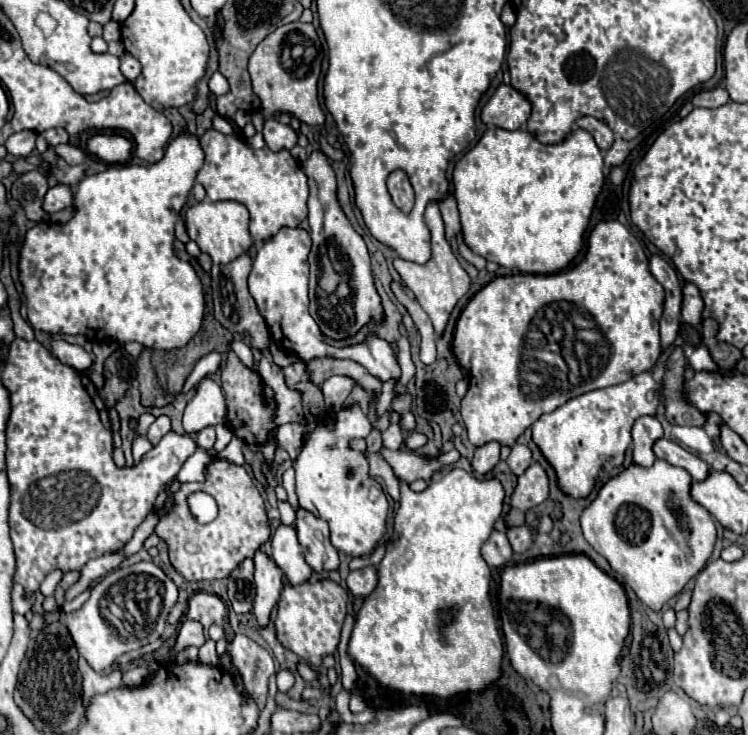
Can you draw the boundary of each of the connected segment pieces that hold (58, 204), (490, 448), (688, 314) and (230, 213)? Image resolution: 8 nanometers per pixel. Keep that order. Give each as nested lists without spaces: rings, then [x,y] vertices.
[[[55,186],[55,188],[49,188],[49,192],[45,194],[45,212],[47,214],[55,214],[67,206],[71,206],[73,202],[73,192],[69,186]]]
[[[487,442],[483,446],[475,448],[473,454],[473,468],[479,474],[487,474],[493,470],[493,466],[499,462],[499,452],[501,452],[501,444],[499,442]]]
[[[685,282],[683,284],[683,302],[681,302],[683,320],[691,326],[699,326],[701,308],[703,308],[703,300],[701,300],[701,294],[699,294],[697,286],[691,284],[691,282]]]
[[[233,200],[197,202],[187,208],[187,218],[185,218],[185,228],[189,238],[199,244],[201,252],[211,256],[213,264],[227,264],[229,260],[235,260],[239,254],[251,248],[251,236],[249,236],[247,224],[249,224],[247,208]]]

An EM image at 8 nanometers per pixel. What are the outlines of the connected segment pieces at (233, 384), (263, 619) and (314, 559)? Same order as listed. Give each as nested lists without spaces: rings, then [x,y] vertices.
[[[235,352],[227,354],[227,366],[223,368],[223,392],[225,392],[225,400],[227,400],[227,426],[231,428],[233,434],[241,436],[247,442],[265,442],[269,432],[275,430],[277,426],[271,422],[273,412],[269,408],[265,408],[263,398],[261,398],[261,378],[257,376],[255,370],[247,368]]]
[[[261,548],[255,552],[253,560],[255,560],[255,586],[257,586],[257,598],[253,604],[253,612],[259,620],[259,624],[267,624],[269,614],[271,614],[273,606],[277,604],[277,596],[283,588],[283,584],[281,584],[283,570]]]
[[[299,506],[295,524],[297,524],[299,544],[305,550],[307,564],[315,572],[339,568],[339,554],[337,554],[337,550],[333,548],[333,544],[329,540],[327,522],[321,516],[317,516],[317,514]]]

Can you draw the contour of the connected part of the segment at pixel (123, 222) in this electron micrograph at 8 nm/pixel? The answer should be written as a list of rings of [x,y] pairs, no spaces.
[[[181,130],[177,134],[175,140],[171,140],[167,144],[165,156],[149,166],[111,166],[105,172],[99,174],[91,174],[85,176],[75,192],[75,216],[71,218],[71,222],[67,222],[65,226],[48,224],[37,224],[35,228],[31,228],[25,234],[25,242],[21,248],[21,258],[19,258],[19,276],[25,288],[25,296],[27,296],[27,308],[29,308],[29,322],[33,324],[33,328],[51,332],[51,334],[83,334],[87,336],[91,342],[107,342],[107,340],[115,340],[115,342],[139,342],[147,348],[157,348],[157,350],[173,350],[173,348],[181,348],[185,346],[201,328],[201,320],[203,320],[203,310],[205,310],[205,300],[203,300],[203,288],[201,282],[193,270],[193,266],[189,262],[181,262],[175,252],[173,252],[173,228],[175,228],[175,214],[179,214],[179,210],[185,206],[187,196],[193,188],[195,176],[201,168],[205,160],[205,152],[201,148],[199,136],[191,134],[189,130]]]

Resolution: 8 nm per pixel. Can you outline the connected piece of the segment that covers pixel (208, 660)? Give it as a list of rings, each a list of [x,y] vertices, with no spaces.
[[[207,640],[199,648],[199,662],[207,664],[207,666],[213,666],[213,668],[219,668],[219,656],[215,652],[215,642],[213,640]]]

